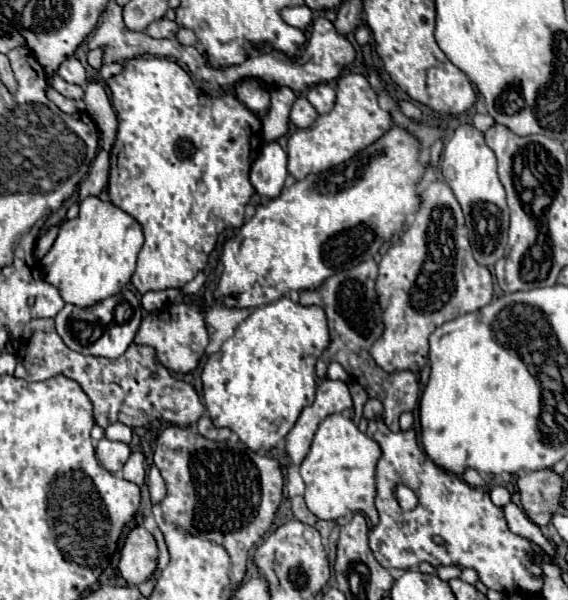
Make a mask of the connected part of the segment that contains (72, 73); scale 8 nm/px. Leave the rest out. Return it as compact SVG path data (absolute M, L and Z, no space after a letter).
M72 56L72 58L66 58L60 68L58 68L58 74L70 82L70 84L78 84L78 86L84 86L86 84L86 70L84 66Z

